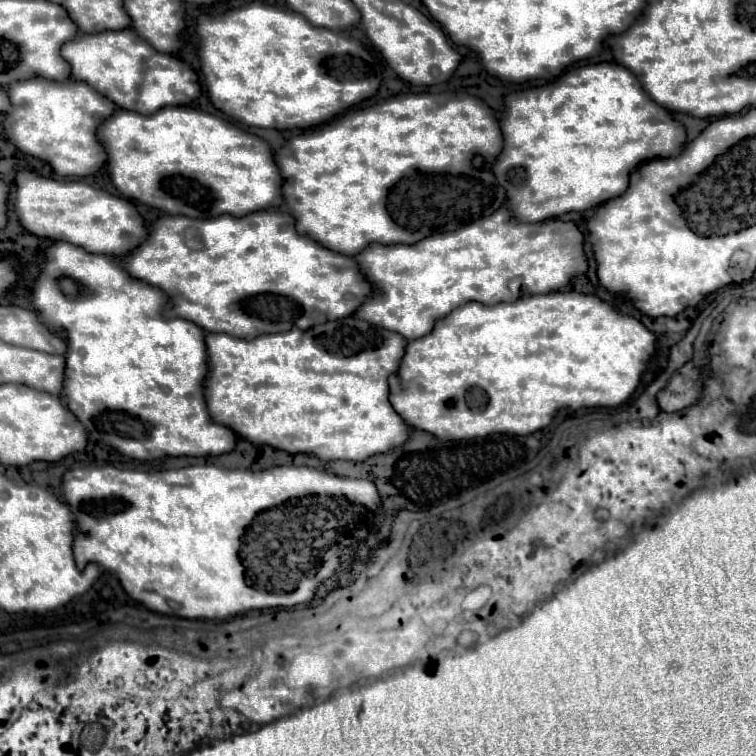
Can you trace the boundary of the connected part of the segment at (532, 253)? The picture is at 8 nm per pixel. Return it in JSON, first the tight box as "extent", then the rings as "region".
{"extent":[356,207,588,341],"region":[[[502,207],[498,209],[494,215],[490,217],[484,217],[480,221],[474,221],[470,225],[464,225],[452,233],[436,233],[432,237],[426,237],[424,241],[416,243],[416,245],[370,245],[366,251],[362,251],[356,261],[360,261],[360,269],[364,269],[364,273],[368,275],[368,279],[376,285],[376,291],[378,291],[378,297],[372,297],[368,301],[364,301],[364,305],[356,311],[356,315],[364,321],[370,321],[374,325],[380,325],[384,329],[390,329],[390,331],[396,331],[396,333],[402,333],[408,341],[412,339],[418,339],[418,337],[424,337],[428,335],[432,329],[434,329],[434,323],[440,319],[440,317],[446,317],[452,309],[468,303],[468,301],[480,301],[482,305],[496,305],[500,302],[514,302],[522,296],[522,290],[524,289],[524,295],[535,295],[552,293],[552,291],[558,291],[562,287],[566,287],[576,275],[582,275],[588,271],[588,259],[584,255],[584,233],[580,231],[580,227],[574,223],[574,221],[560,221],[560,219],[546,219],[546,221],[540,221],[540,223],[524,223],[524,221],[518,221],[512,211],[508,207]]]}

